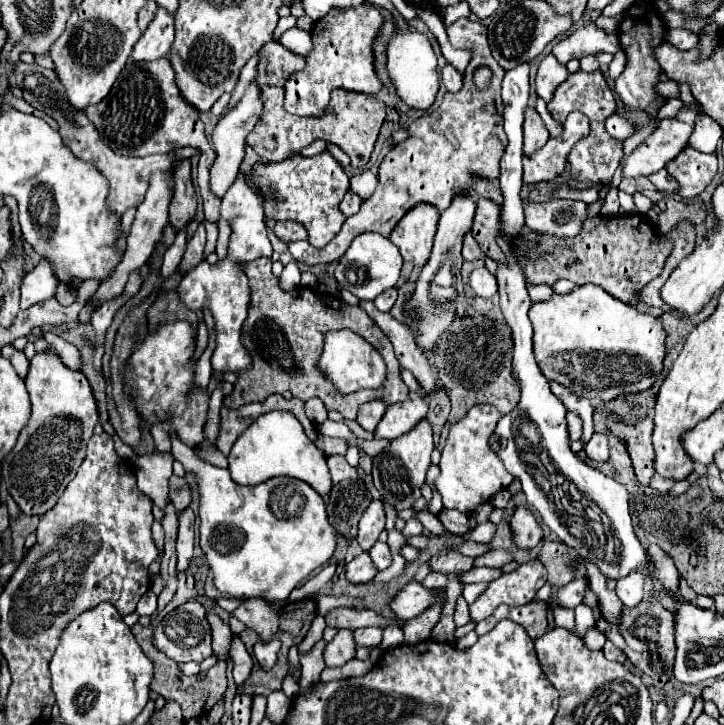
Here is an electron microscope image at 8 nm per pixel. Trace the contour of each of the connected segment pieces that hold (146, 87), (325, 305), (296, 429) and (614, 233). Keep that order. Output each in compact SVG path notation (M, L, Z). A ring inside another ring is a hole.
M167 57L151 63L129 61L129 65L125 65L123 73L117 77L109 97L105 97L105 101L99 101L97 105L89 105L89 109L85 109L85 115L97 127L103 143L121 155L147 157L153 153L169 153L179 147L201 149L197 181L199 193L203 197L205 221L219 221L221 199L213 195L209 183L209 169L213 165L215 153L205 139L205 129L203 123L199 123L199 113L191 105L181 101L181 95L177 93L173 67L169 65Z
M261 257L251 263L245 263L241 265L241 269L249 279L249 289L251 289L249 315L243 323L243 345L249 349L253 357L253 367L237 375L239 381L233 393L223 399L223 403L229 409L239 409L247 403L265 401L273 393L289 391L293 397L301 401L319 397L327 409L337 409L345 419L355 419L359 405L363 405L365 401L373 401L373 399L383 399L389 403L405 401L405 393L409 393L409 387L399 377L401 367L393 353L393 345L389 345L389 339L381 333L381 329L377 329L377 325L373 325L373 321L369 321L363 309L345 305L331 295L315 293L313 289L307 289L307 287L281 291L279 279L271 273L269 257ZM331 329L351 329L381 353L387 367L387 377L381 387L361 389L359 393L343 395L321 373L321 369L317 367L317 361L323 351L323 337Z
M271 411L255 419L241 437L235 441L229 453L229 473L237 485L257 485L271 477L285 475L309 483L323 499L331 491L331 475L325 455L305 437L301 423L285 411Z
M643 213L637 215L617 215L617 217L593 217L589 219L581 233L575 239L561 239L557 241L557 237L539 237L539 233L529 233L527 229L523 229L521 237L517 237L515 241L515 253L521 261L521 267L525 269L527 275L527 283L539 285L539 283L547 283L553 285L559 279L567 279L573 281L575 285L585 285L585 283L593 283L603 287L607 293L611 293L613 297L637 305L637 293L641 291L641 287L645 287L649 281L653 281L665 265L665 259L671 253L671 245L669 243L655 243L651 241L655 237L653 225L645 221L647 217Z

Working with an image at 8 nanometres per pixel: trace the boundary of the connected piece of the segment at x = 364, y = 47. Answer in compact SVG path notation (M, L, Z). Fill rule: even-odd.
M367 3L347 9L333 9L333 13L327 13L321 21L315 21L311 29L313 49L305 55L305 67L287 79L283 107L293 115L321 117L333 89L375 95L381 89L381 83L373 71L371 43L381 27L381 21L379 11Z

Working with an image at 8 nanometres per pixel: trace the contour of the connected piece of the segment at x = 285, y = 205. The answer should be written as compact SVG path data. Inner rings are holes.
M325 151L317 157L293 155L281 163L265 165L259 161L249 177L251 185L265 197L265 213L269 219L293 219L301 223L309 233L309 243L323 249L345 223L345 215L339 209L341 199L349 189L349 179L341 165Z

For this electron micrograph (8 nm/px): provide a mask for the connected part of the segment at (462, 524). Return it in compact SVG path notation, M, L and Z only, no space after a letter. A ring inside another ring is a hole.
M443 509L439 513L439 521L443 523L443 527L447 531L451 531L453 535L459 535L459 537L477 527L477 521L473 515L467 515L461 511L451 511L451 509Z

